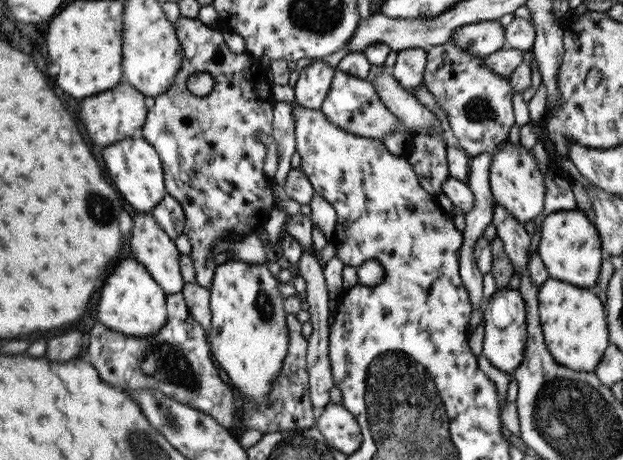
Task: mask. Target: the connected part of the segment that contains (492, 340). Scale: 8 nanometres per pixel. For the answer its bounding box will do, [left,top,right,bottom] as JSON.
[481,286,527,378]

